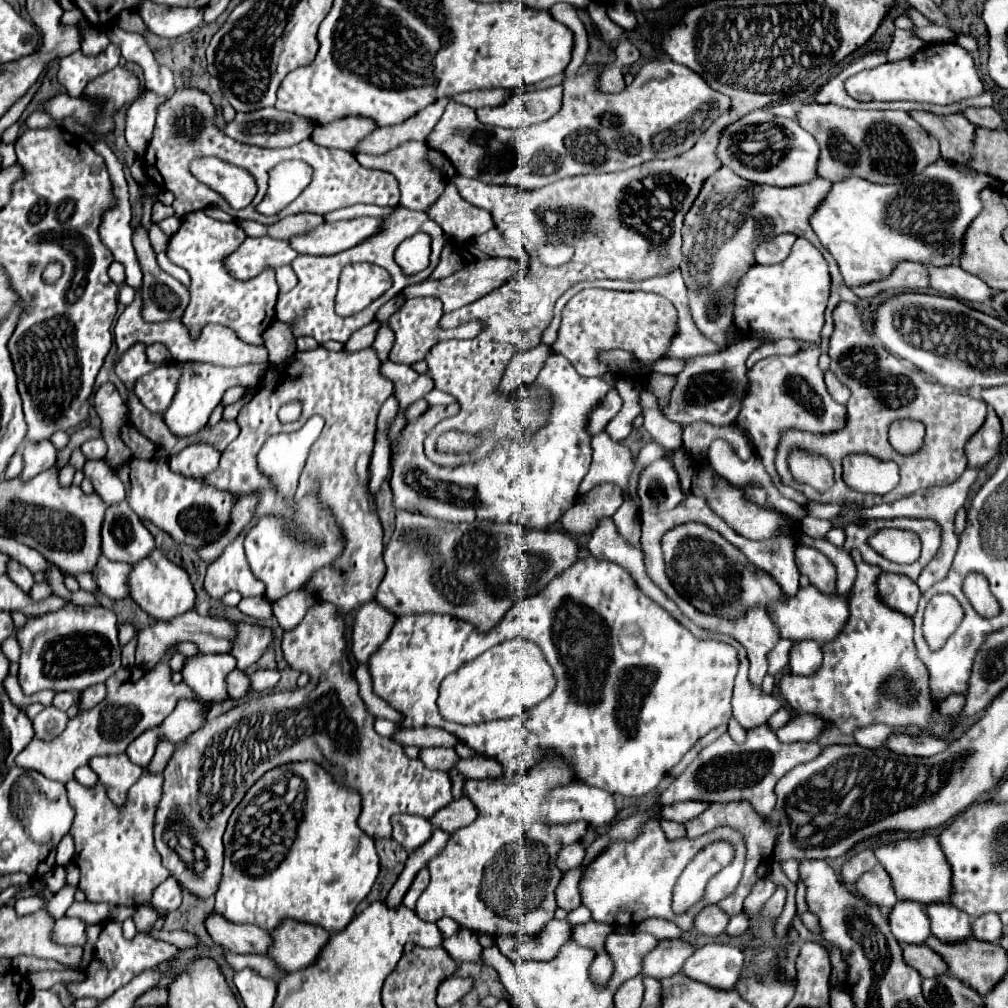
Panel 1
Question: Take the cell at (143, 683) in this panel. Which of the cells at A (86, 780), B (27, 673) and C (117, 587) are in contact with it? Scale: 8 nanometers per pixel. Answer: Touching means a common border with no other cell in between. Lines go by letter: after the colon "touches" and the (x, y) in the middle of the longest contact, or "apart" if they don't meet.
A: touches (77, 768)
B: touches (112, 673)
C: apart

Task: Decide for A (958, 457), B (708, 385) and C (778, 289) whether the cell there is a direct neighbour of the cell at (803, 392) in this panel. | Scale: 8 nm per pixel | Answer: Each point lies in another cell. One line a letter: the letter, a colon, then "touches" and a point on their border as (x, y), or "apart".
A: touches (827, 433)
B: touches (745, 396)
C: touches (811, 343)

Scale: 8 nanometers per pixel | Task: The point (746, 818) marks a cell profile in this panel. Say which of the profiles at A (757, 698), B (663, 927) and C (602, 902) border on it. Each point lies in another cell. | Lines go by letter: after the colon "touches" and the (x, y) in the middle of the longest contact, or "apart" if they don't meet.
A: apart
B: apart
C: touches (730, 826)

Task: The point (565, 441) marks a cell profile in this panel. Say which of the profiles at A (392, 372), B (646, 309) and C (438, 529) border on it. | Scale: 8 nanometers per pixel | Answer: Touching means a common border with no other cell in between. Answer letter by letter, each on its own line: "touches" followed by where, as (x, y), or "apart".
A: touches (399, 436)
B: touches (574, 367)
C: touches (459, 522)

